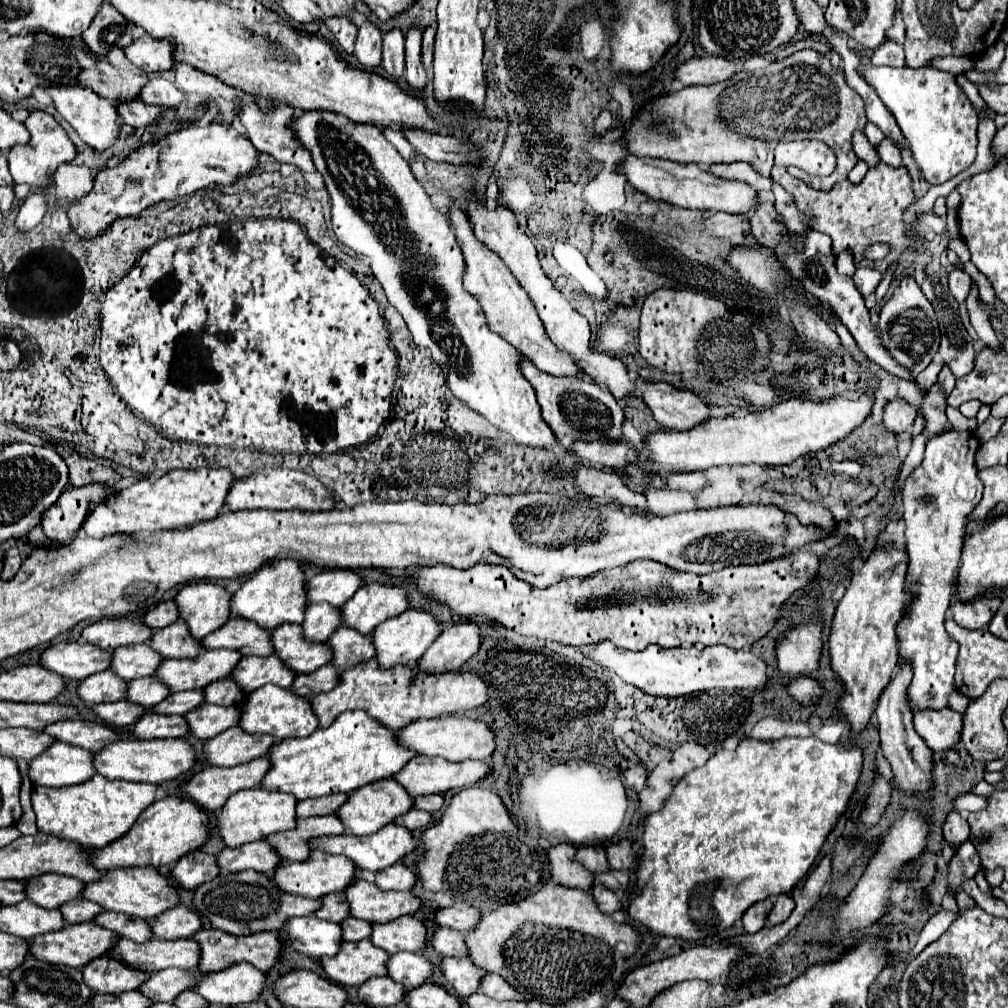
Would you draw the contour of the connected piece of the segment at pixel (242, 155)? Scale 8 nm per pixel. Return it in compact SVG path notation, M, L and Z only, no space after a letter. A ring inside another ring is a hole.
M190 125L166 139L142 145L116 167L104 167L94 179L94 189L66 209L72 231L84 239L94 239L112 221L138 215L158 201L182 199L208 185L232 185L258 169L258 155L248 137L240 135L232 125Z

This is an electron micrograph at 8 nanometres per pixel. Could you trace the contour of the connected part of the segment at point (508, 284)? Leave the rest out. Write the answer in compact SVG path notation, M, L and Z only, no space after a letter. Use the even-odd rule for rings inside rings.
M452 203L448 215L450 215L450 223L456 229L456 239L458 239L460 247L462 247L462 253L464 253L464 259L466 259L466 275L464 275L466 289L480 303L490 329L494 333L498 333L502 339L506 339L508 343L512 343L518 349L518 353L522 353L522 357L532 361L538 369L544 369L546 373L558 375L558 377L578 377L578 379L584 379L578 373L574 361L568 355L560 353L552 345L552 341L546 337L546 331L542 327L542 321L538 319L538 313L536 313L532 301L528 299L526 291L518 285L518 281L512 277L510 269L506 269L506 265L500 261L500 257L494 257L494 253L490 249L486 249L486 245L482 245L474 237L470 221L464 215L464 211L458 205Z

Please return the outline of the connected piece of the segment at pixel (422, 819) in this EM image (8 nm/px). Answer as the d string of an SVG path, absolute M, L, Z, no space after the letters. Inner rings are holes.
M412 809L412 811L404 813L402 817L398 817L394 823L402 825L402 827L406 827L406 829L410 829L410 831L416 831L416 829L426 829L426 827L430 825L430 821L432 821L432 819L434 819L434 817L432 817L432 813Z

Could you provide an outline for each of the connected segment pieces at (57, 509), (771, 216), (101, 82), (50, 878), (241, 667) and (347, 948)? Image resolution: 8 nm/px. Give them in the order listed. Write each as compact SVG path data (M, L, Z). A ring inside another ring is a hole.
M98 483L66 489L62 497L42 515L42 529L46 537L58 541L74 539L90 509L94 509L94 505L102 503L106 497L106 487Z
M760 199L760 207L754 213L746 213L746 217L750 217L752 235L758 241L758 245L770 249L770 253L776 257L778 265L790 275L790 271L786 269L784 261L776 255L776 243L780 241L780 237L782 237L782 241L790 239L792 233L786 231L786 227L782 225L782 219L778 217L778 213L774 209L774 203L768 203L768 201Z
M100 61L94 69L82 69L76 81L80 87L88 87L108 101L128 103L140 99L148 75L142 71L136 73L128 69L116 69L110 63Z
M46 873L46 875L32 877L26 881L28 899L46 909L58 909L66 901L80 897L84 887L86 885L80 879L56 875L56 873Z
M278 655L270 657L242 657L242 661L234 667L230 675L238 685L244 687L246 693L264 687L266 683L274 683L278 687L290 687L294 683L296 671L288 665L282 665Z
M370 939L358 943L342 943L342 949L334 957L322 957L320 963L330 981L338 985L356 985L348 981L368 981L372 977L388 975L386 961L390 955L378 949Z

